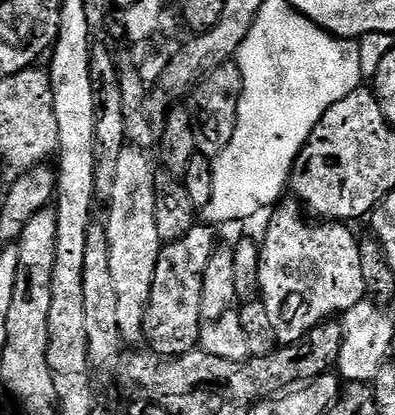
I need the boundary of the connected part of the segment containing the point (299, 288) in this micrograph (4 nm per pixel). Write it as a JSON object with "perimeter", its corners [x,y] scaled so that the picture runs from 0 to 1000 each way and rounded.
{"perimeter":[[[716,487],[696,501],[678,561],[661,586],[658,607],[658,684],[656,701],[671,747],[681,747],[681,776],[696,798],[696,817],[709,831],[752,824],[782,795],[911,733],[932,711],[922,663],[914,660],[911,581],[886,559],[868,535],[787,535],[767,533],[772,511],[754,489]]]}

